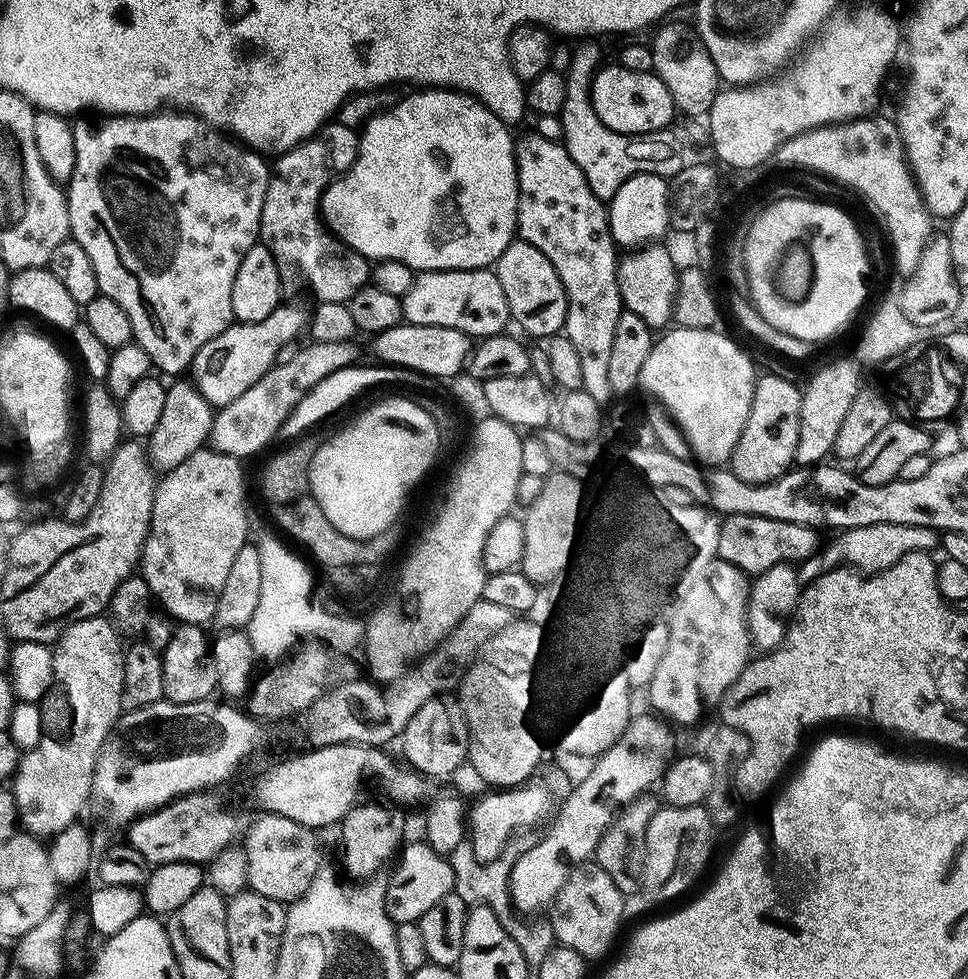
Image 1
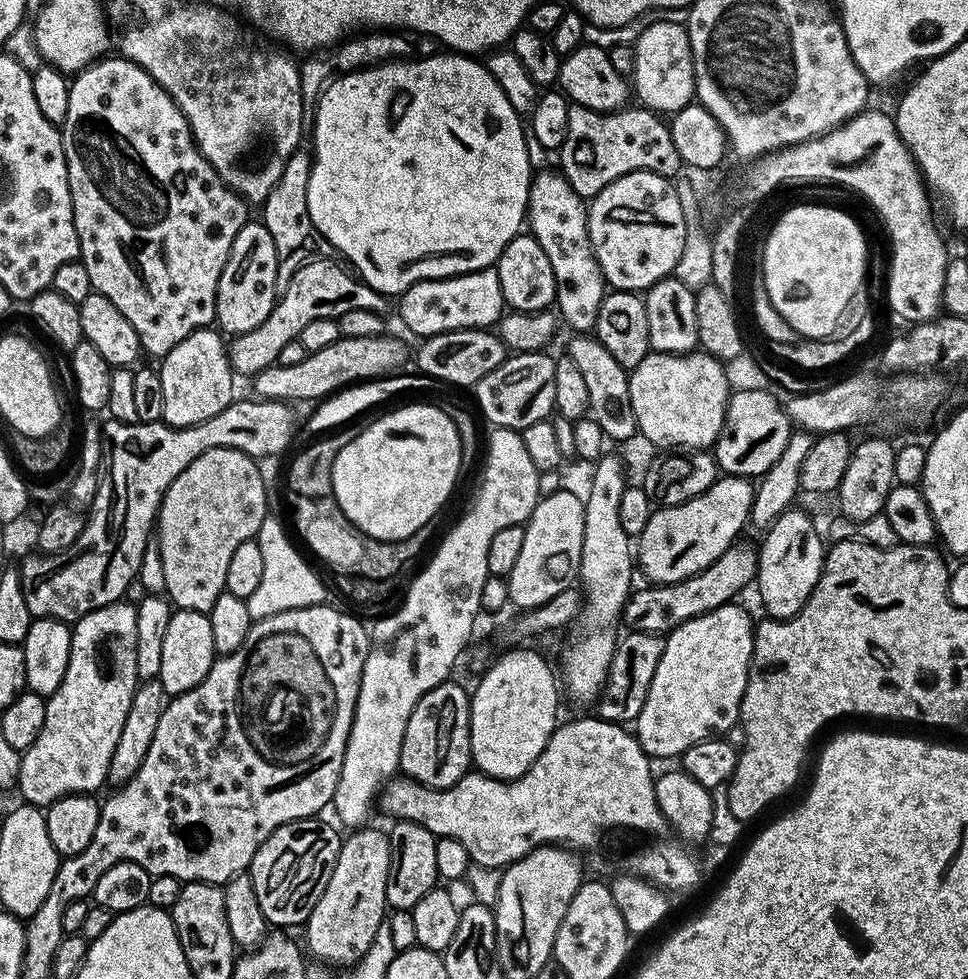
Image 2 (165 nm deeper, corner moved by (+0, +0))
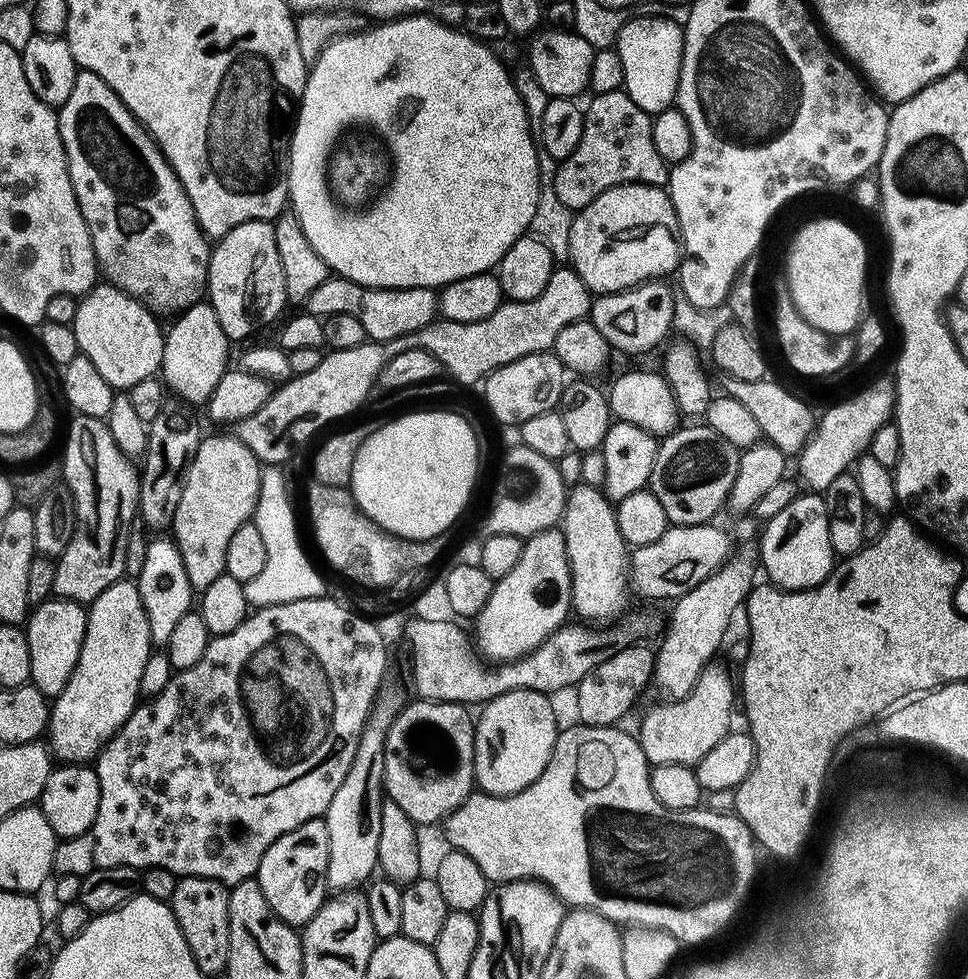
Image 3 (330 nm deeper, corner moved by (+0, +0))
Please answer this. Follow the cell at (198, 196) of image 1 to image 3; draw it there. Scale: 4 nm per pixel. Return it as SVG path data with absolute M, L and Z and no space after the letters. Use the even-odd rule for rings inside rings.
M77 71L74 90L70 98L58 109L60 137L68 159L70 182L86 218L99 271L106 275L107 283L114 284L140 301L157 317L175 317L190 306L201 303L208 291L208 263L212 257L209 237L205 236L196 221L194 206L174 174L162 150L152 141L152 136L130 114L130 110L98 78L98 74Z

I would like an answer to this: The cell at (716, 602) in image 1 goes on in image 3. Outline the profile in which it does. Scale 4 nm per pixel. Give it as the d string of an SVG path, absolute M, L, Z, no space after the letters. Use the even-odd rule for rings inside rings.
M719 662L705 666L698 682L683 700L668 700L656 704L644 716L638 739L649 765L687 764L696 765L722 738L728 735L732 724L732 703L738 700L734 680Z

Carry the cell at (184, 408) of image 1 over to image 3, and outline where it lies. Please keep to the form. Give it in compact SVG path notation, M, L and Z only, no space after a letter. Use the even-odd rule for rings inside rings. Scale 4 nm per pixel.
M201 302L190 306L171 321L172 329L167 329L164 337L164 357L160 363L162 379L173 397L179 398L191 406L207 405L214 394L224 372L229 371L228 335L218 322L211 304Z

